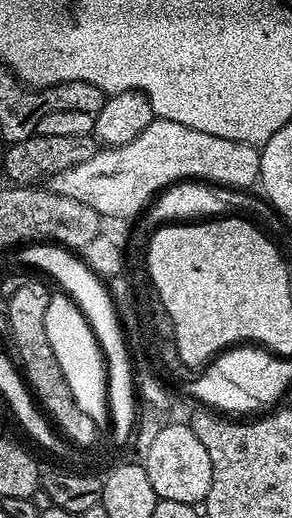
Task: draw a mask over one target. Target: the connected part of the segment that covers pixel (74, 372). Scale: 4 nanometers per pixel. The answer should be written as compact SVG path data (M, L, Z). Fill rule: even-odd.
M63 292L53 293L46 308L46 336L50 340L50 348L54 348L54 356L58 356L58 365L62 367L62 376L66 376L66 384L70 384L70 392L74 392L74 400L78 400L78 408L94 420L97 428L107 427L110 422L108 374L103 350L86 316Z

